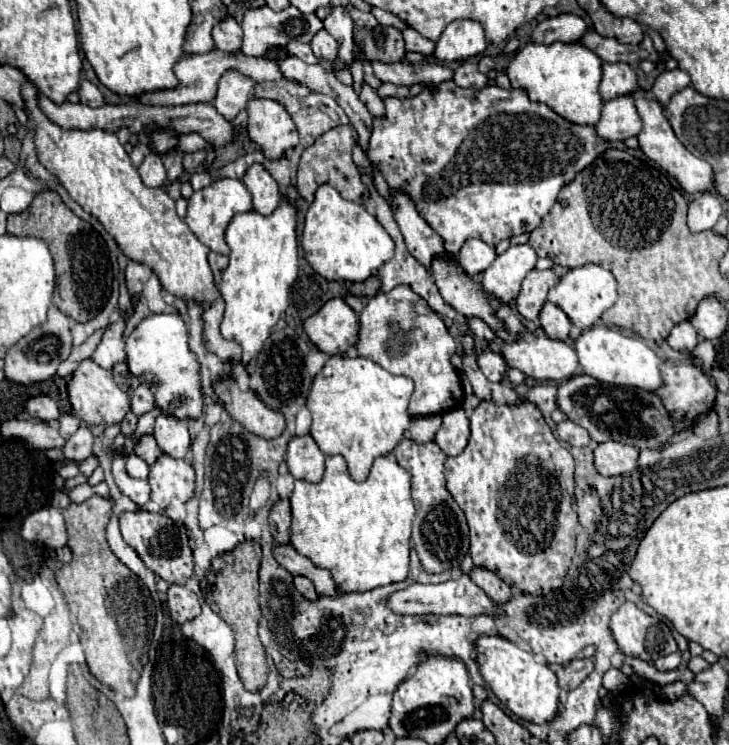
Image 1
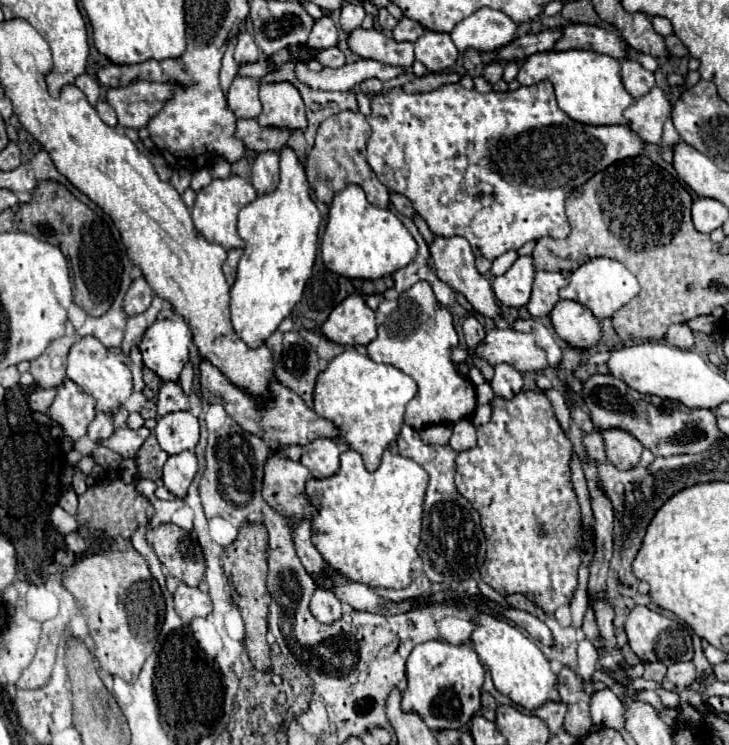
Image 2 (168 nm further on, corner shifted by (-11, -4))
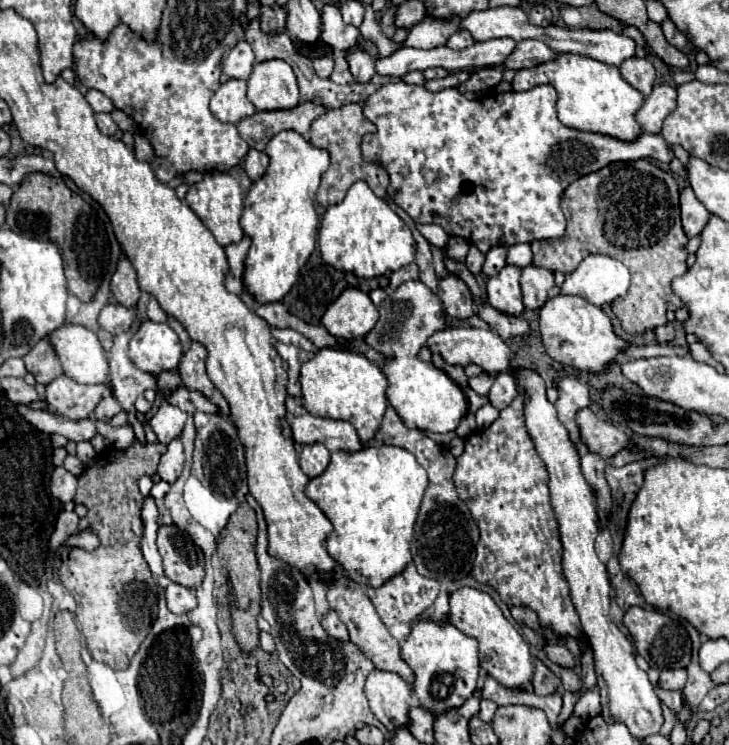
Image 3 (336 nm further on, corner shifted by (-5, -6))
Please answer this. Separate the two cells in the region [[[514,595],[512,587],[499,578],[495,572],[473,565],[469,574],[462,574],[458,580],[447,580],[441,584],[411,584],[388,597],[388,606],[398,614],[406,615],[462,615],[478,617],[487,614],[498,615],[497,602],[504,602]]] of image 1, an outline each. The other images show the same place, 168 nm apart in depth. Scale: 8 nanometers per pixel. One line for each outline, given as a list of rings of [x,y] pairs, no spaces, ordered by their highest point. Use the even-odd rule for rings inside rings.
[[[473,565],[469,576],[495,603],[509,600],[514,595],[512,587],[487,568]]]
[[[462,574],[458,580],[447,580],[441,584],[411,584],[388,597],[388,606],[398,614],[406,615],[462,615],[478,617],[487,614],[498,615],[497,603],[470,579],[469,574]]]

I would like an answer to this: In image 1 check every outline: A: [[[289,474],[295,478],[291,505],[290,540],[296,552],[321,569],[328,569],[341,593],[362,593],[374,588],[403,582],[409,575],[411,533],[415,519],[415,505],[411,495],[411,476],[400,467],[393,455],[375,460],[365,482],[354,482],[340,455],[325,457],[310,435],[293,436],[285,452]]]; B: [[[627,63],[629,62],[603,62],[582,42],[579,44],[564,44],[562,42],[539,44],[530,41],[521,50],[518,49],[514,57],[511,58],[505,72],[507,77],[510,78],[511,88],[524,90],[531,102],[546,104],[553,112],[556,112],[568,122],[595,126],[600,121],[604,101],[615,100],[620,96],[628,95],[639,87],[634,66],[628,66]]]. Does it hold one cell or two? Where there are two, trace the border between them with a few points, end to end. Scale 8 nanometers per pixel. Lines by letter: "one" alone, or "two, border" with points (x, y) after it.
A: two, border (325, 457), (323, 459), (322, 476), (318, 481), (315, 483), (304, 479), (296, 481)
B: two, border (603, 62), (601, 64), (601, 78), (597, 88), (598, 95), (603, 101)

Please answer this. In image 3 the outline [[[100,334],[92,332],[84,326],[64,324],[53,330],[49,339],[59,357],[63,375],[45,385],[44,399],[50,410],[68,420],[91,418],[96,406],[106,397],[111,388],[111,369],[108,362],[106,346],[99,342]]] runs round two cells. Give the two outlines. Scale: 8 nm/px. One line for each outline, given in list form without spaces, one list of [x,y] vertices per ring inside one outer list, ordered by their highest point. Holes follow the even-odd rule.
[[[69,323],[50,333],[49,339],[59,357],[64,376],[77,383],[86,385],[104,384],[104,386],[111,388],[111,369],[107,348],[105,346],[103,350],[99,337],[101,337],[100,334],[92,332],[84,326]]]
[[[61,375],[45,385],[44,399],[50,410],[68,420],[91,418],[96,406],[109,394],[104,384],[86,385]]]

